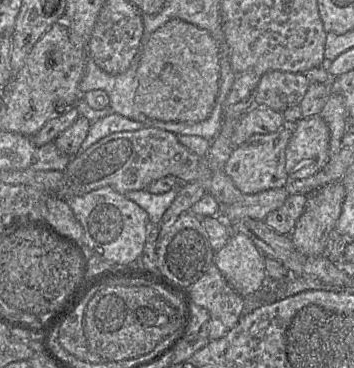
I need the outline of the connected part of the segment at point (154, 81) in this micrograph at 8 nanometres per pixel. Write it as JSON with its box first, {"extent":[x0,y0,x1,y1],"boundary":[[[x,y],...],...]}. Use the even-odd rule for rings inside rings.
{"extent":[134,19,220,123],"boundary":[[[170,19],[140,49],[134,103],[152,120],[198,123],[211,113],[219,90],[220,46],[204,29],[181,19]]]}

